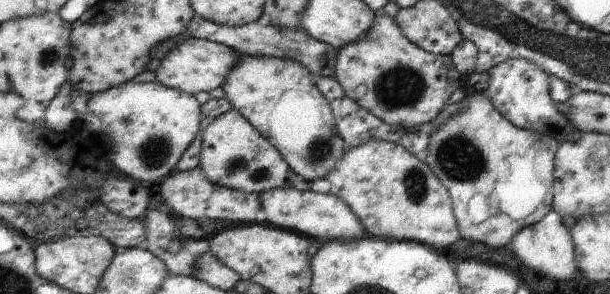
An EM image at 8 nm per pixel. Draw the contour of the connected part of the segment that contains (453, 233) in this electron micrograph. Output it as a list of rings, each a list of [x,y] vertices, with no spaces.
[[[370,141],[344,152],[344,157],[328,173],[330,194],[339,197],[356,214],[368,235],[388,239],[416,241],[444,251],[444,247],[460,239],[458,224],[453,212],[452,200],[446,186],[434,175],[422,157],[408,153],[404,147],[389,141]]]

